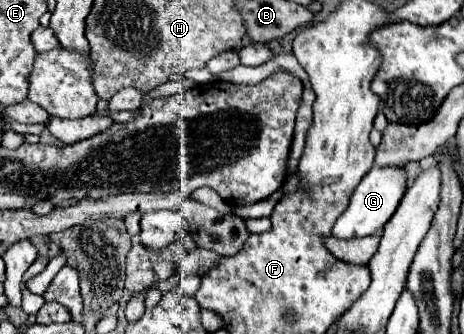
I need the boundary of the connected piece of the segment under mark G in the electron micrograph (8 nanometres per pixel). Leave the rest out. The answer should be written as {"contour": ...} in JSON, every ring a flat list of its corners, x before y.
{"contour":[[373,166,363,176,359,186,353,190,347,210,337,218,337,222,333,226,333,236,349,240,349,238,363,238,363,236,371,236,371,234,379,232,385,226,385,222,393,216,395,208,399,206,399,202,405,194,405,188,407,188,405,166]]}

